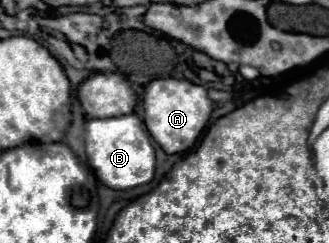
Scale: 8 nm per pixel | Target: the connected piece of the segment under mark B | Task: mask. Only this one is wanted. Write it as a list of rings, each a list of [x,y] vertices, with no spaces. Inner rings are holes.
[[[135,114],[89,120],[85,126],[85,146],[87,146],[87,162],[93,168],[95,176],[105,186],[113,190],[129,190],[135,186],[149,184],[153,180],[155,150],[145,124]]]

